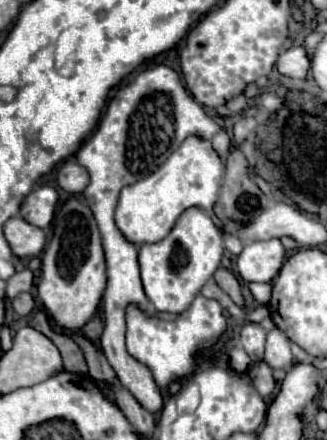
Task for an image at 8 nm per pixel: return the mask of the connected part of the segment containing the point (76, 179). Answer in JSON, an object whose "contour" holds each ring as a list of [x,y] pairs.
{"contour":[[[73,159],[71,161],[65,161],[57,173],[57,183],[63,191],[67,193],[83,193],[83,189],[87,187],[87,169],[83,169],[79,163],[75,163]]]}

